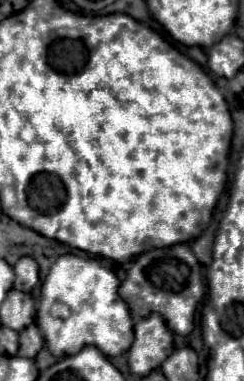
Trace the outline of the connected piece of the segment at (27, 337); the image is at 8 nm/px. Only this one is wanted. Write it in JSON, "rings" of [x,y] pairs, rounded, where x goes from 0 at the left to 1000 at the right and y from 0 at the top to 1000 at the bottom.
{"rings":[[[143,850],[111,856],[111,866],[78,871],[78,934],[143,940],[152,924],[176,913],[176,882]]]}

